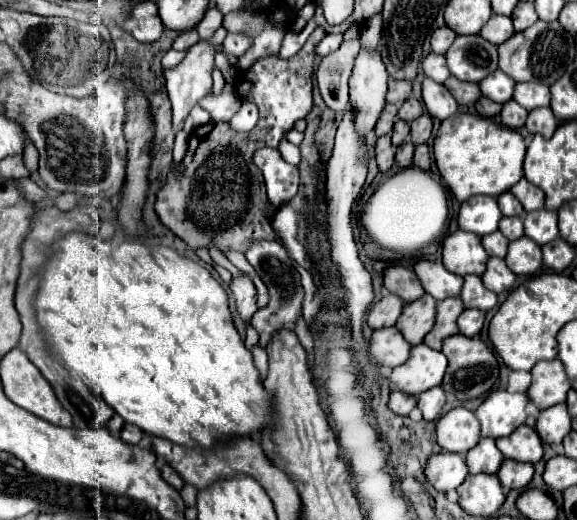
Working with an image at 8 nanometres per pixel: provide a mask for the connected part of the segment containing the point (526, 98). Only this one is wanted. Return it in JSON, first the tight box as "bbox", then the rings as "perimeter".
{"bbox":[513,83,549,111],"perimeter":[[[517,83],[513,99],[527,111],[549,105],[549,87],[543,83]]]}

